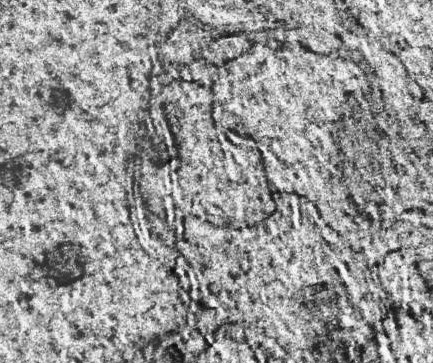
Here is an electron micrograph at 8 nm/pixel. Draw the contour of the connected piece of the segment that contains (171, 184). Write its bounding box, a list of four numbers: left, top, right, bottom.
[139,79,279,229]

